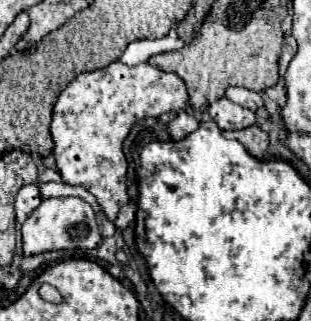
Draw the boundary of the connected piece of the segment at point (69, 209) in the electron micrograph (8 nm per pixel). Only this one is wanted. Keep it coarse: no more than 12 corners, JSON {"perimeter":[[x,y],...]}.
{"perimeter":[[47,198],[21,226],[23,252],[101,244],[81,198]]}

